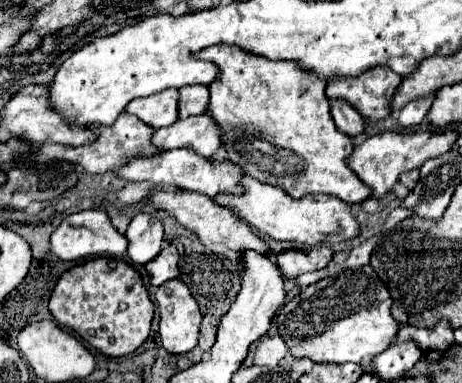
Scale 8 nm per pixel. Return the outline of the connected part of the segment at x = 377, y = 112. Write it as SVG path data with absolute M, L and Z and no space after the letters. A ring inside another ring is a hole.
M374 67L358 77L332 77L326 87L328 99L348 101L366 119L390 115L390 99L402 77L388 67Z

